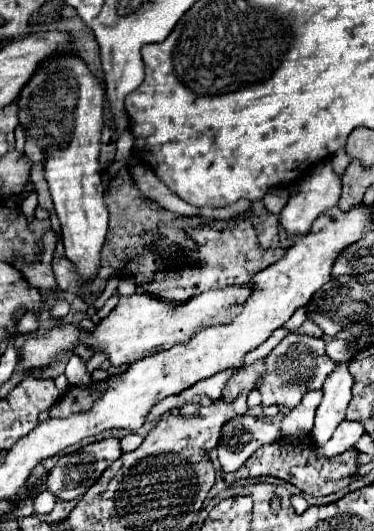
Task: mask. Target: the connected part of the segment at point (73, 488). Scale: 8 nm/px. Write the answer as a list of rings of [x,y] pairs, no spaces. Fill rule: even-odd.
[[[105,438],[99,442],[87,444],[79,452],[63,454],[63,456],[59,456],[57,466],[47,476],[47,490],[53,492],[53,496],[59,500],[77,500],[93,486],[93,482],[97,482],[97,478],[105,472],[105,468],[111,462],[115,462],[119,456],[121,456],[121,446],[119,446],[117,438]]]

